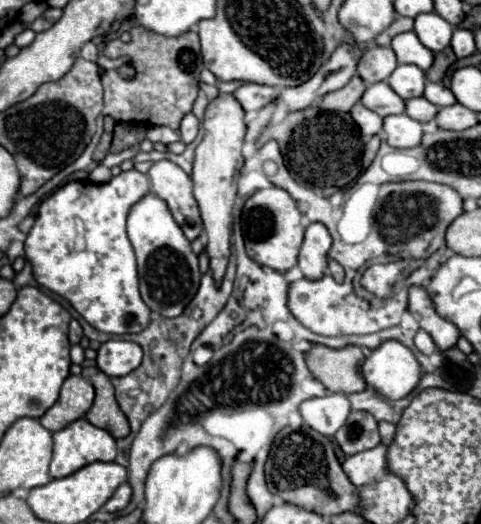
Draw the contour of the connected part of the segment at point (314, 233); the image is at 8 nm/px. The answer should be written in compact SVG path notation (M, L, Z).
M312 223L306 229L304 243L298 257L298 267L302 269L304 277L310 281L322 279L328 267L328 251L332 245L332 237L322 223Z

